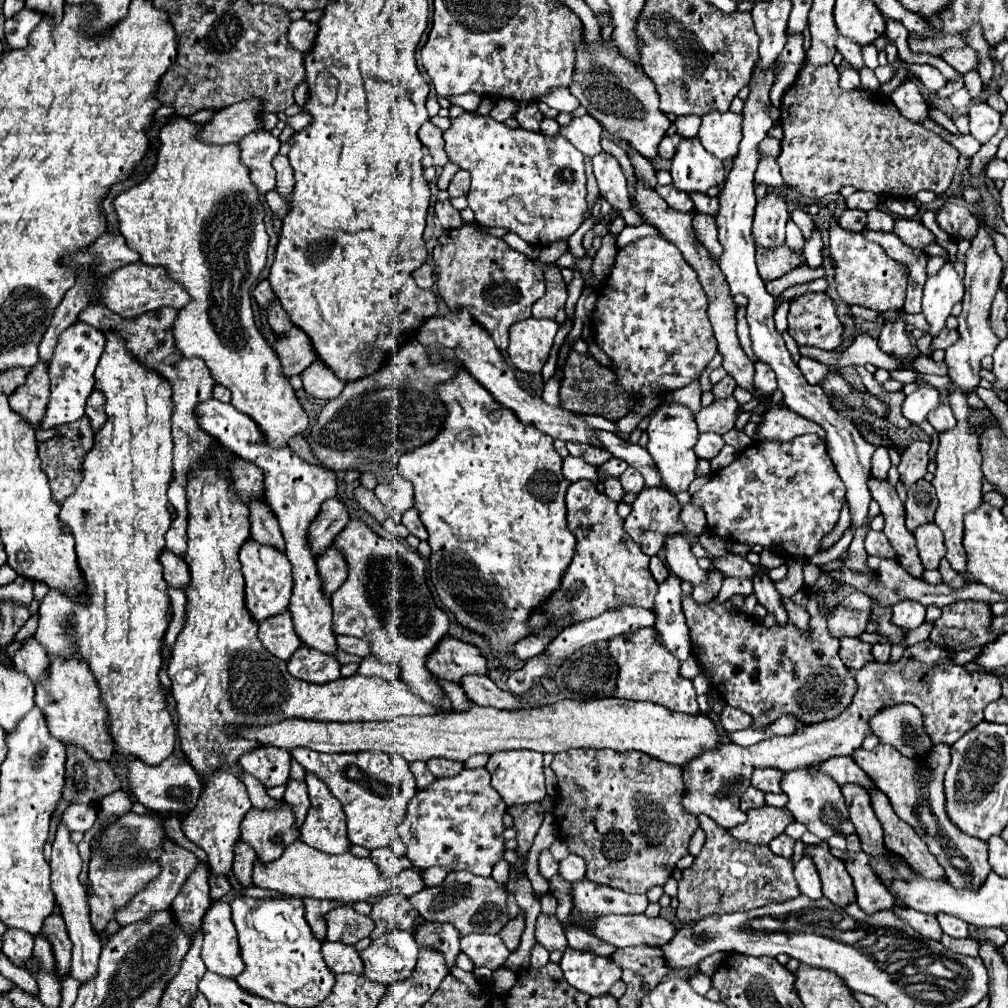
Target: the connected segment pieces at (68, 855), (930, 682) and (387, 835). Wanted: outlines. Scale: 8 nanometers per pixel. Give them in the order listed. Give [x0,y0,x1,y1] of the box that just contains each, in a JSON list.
[[51,822,103,984],[681,640,1001,828],[291,748,417,850]]

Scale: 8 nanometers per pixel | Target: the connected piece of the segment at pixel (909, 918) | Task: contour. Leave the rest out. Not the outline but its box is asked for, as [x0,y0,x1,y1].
[893,906,941,940]

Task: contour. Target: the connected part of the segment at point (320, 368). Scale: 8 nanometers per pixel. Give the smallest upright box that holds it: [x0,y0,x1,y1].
[303,362,345,400]

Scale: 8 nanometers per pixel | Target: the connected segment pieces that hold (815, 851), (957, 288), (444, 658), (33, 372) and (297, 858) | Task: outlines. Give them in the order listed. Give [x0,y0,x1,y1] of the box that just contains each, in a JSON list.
[[803,842,855,906],[923,262,963,336],[427,636,487,684],[9,364,49,432],[253,840,393,902]]

